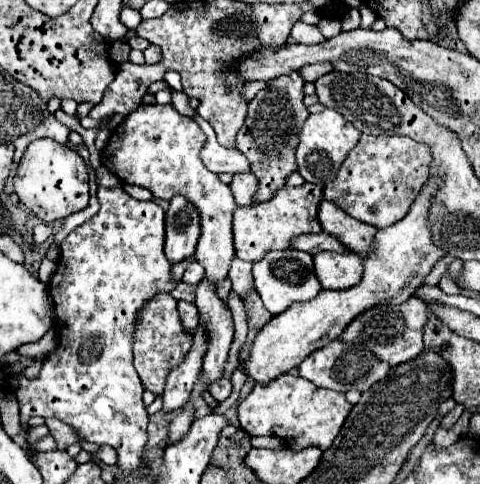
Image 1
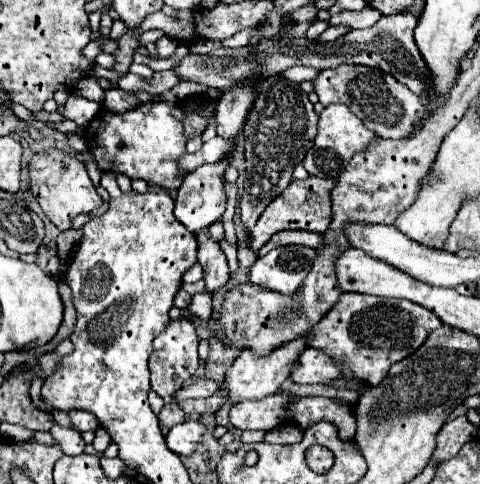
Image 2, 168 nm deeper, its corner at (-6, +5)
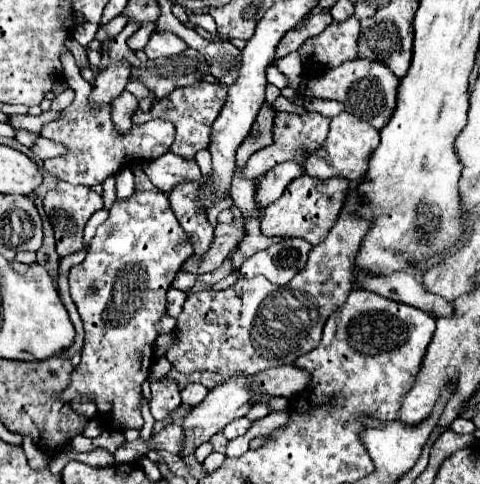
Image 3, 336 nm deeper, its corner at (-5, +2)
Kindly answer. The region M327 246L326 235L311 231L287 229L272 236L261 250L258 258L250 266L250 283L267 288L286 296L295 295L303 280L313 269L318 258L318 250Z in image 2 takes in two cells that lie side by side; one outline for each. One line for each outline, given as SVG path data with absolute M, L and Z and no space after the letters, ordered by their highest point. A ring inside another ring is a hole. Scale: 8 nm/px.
M283 230L274 234L272 239L261 247L258 256L265 256L269 251L287 245L300 245L307 248L314 248L315 251L318 251L320 248L327 246L326 235L304 230Z
M287 245L258 256L250 266L250 283L286 296L295 295L313 269L318 251L300 245Z

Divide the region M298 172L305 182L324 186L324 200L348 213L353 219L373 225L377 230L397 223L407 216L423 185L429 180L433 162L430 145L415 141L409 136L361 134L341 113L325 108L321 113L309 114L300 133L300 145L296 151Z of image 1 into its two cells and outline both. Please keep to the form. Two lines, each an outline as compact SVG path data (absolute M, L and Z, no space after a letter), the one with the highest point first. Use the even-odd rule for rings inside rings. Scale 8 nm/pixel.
M325 108L321 113L309 114L300 133L300 145L296 151L298 172L305 182L327 185L335 179L341 164L351 149L357 146L361 131L342 117L341 113Z
M362 134L335 179L324 185L324 200L335 204L353 219L381 230L407 216L417 194L431 176L431 162L430 145L424 142L409 136Z

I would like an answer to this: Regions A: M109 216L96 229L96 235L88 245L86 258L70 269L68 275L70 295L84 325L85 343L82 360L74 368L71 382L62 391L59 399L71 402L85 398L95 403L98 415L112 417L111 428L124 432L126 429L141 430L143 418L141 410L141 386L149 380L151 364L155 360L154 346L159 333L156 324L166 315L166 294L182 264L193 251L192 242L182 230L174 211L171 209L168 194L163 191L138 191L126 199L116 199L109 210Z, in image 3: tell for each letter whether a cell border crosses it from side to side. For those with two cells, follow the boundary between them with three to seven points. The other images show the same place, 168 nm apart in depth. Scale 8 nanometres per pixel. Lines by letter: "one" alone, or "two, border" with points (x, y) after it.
A: one

